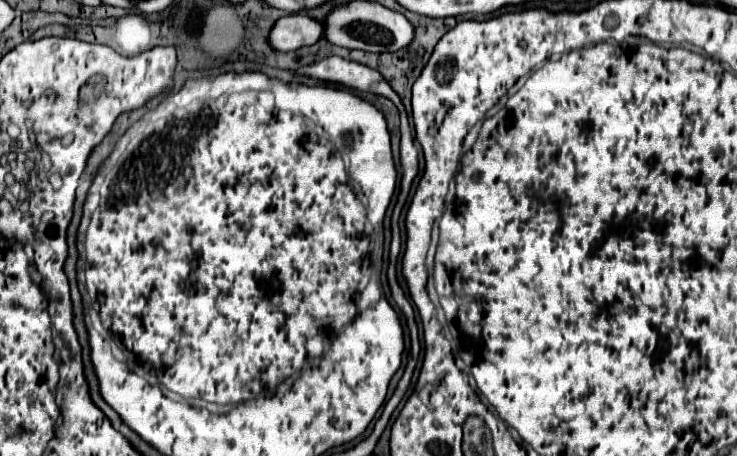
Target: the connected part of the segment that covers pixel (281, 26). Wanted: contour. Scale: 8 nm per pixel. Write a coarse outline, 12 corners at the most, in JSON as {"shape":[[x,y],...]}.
{"shape":[[307,15],[275,21],[267,41],[289,53],[317,43],[323,27]]}

